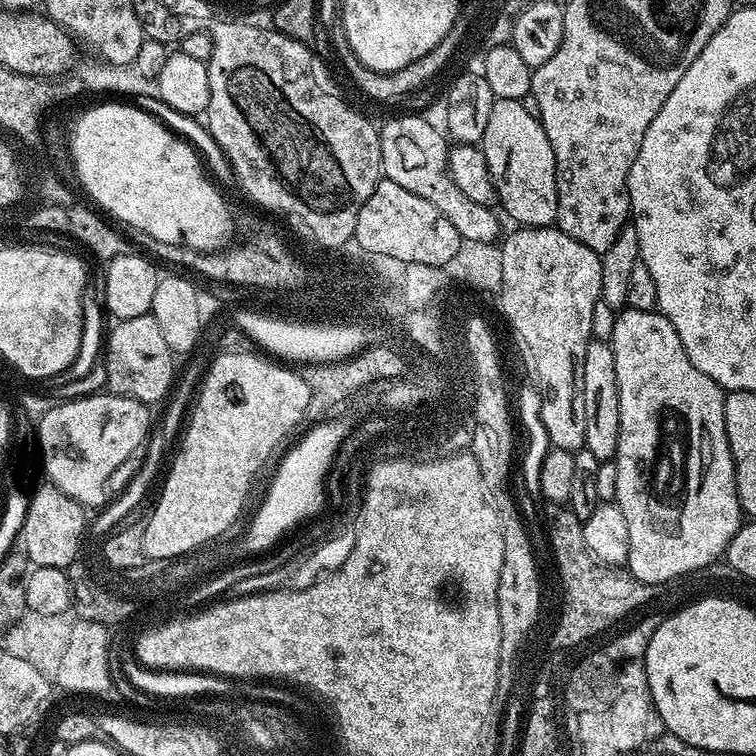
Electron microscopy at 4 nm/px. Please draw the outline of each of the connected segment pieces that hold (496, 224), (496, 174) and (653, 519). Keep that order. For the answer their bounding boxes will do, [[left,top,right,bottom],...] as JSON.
[[380,120,501,246],[482,99,558,228],[610,307,742,584]]

